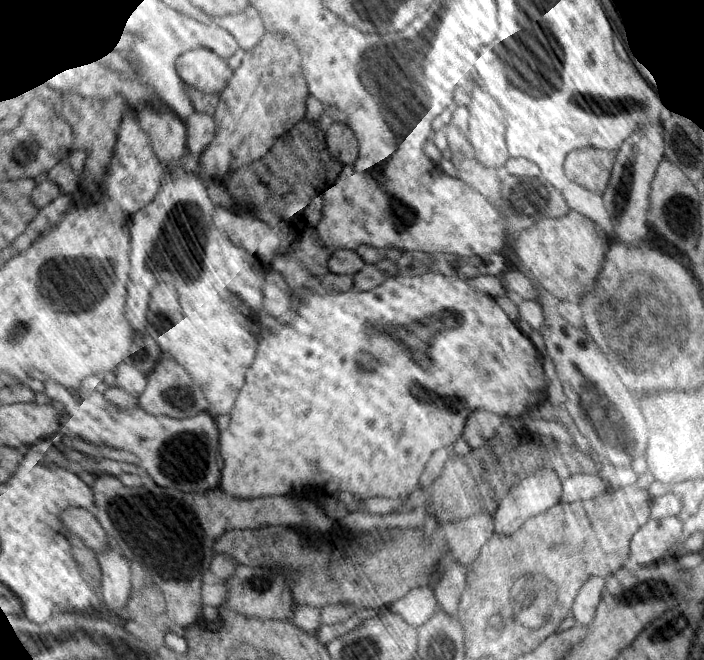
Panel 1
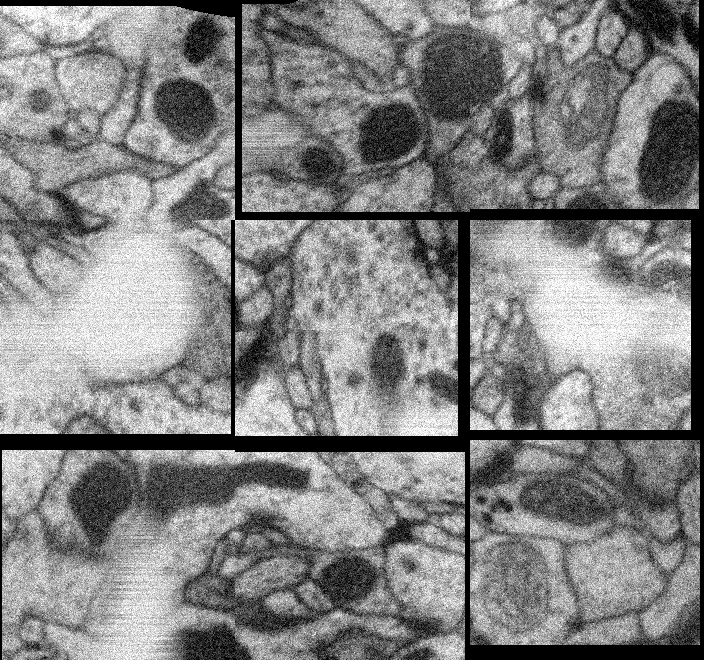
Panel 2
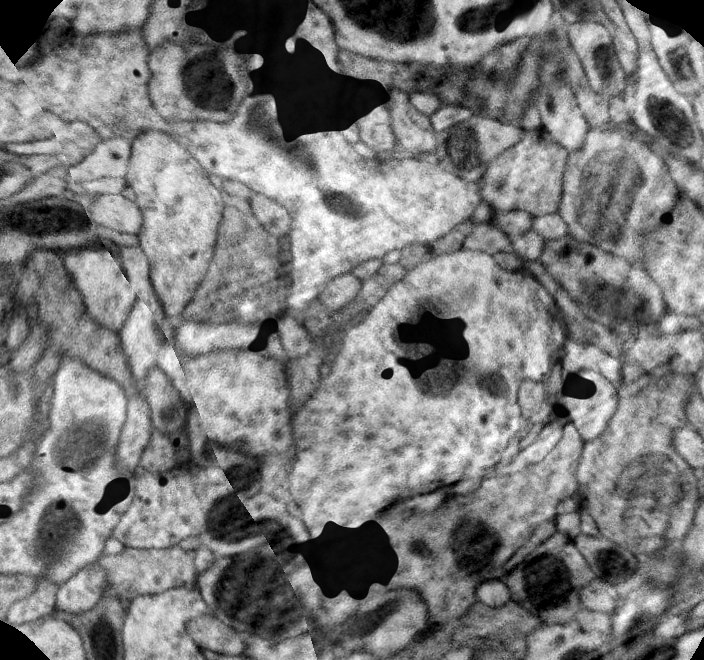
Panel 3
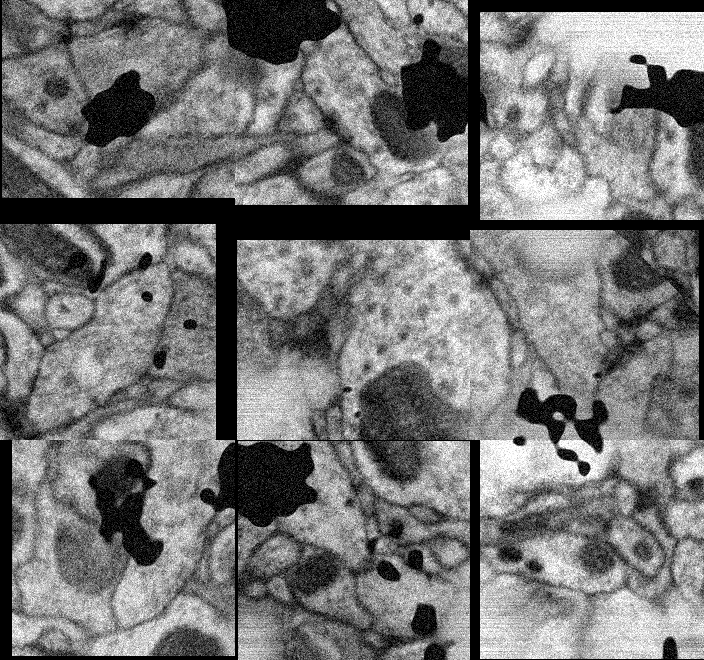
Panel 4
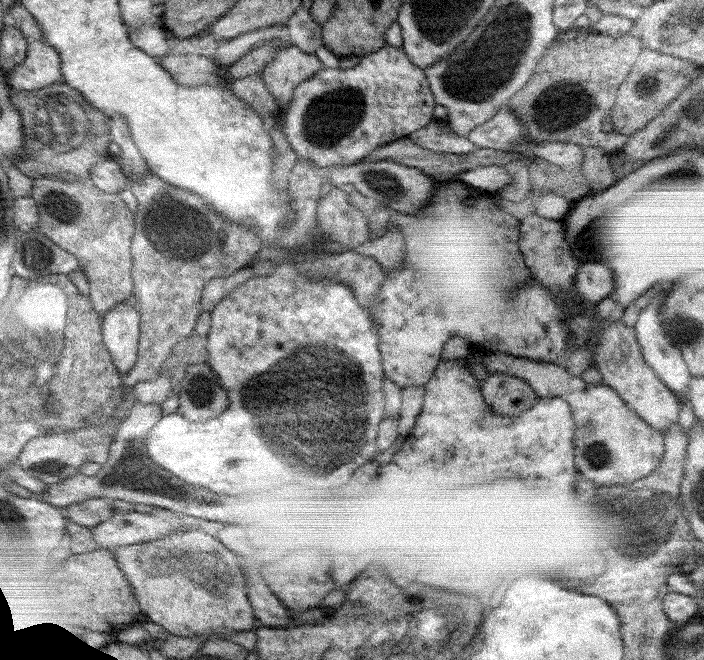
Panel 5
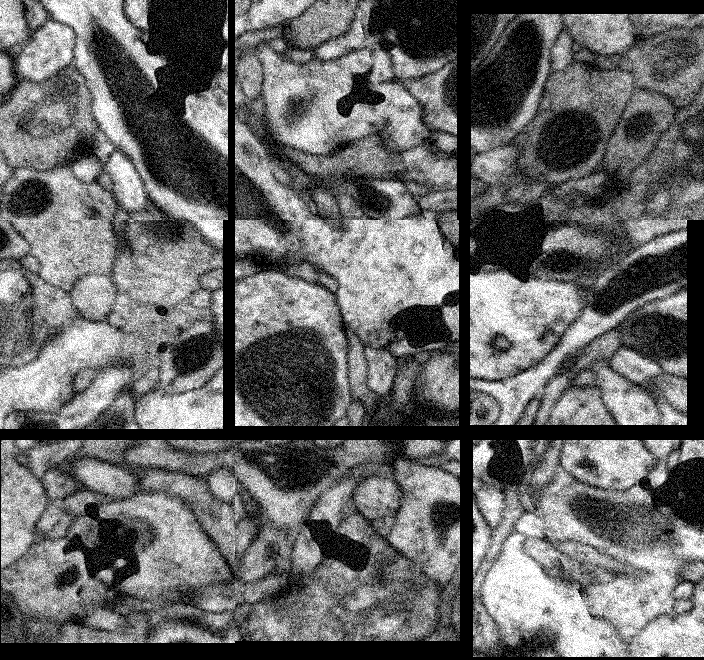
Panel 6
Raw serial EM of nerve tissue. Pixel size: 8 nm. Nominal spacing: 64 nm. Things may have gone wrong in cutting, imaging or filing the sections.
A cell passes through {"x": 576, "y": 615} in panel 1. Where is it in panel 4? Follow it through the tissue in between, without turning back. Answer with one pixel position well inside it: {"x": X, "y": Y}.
{"x": 697, "y": 475}

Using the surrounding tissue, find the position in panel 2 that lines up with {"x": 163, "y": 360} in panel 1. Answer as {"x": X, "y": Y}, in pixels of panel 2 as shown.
{"x": 281, "y": 167}

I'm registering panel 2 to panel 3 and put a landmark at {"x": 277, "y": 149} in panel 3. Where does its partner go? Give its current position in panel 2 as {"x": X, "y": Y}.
{"x": 194, "y": 477}

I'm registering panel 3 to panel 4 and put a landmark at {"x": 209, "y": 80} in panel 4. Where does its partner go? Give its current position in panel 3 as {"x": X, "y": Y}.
{"x": 71, "y": 421}

